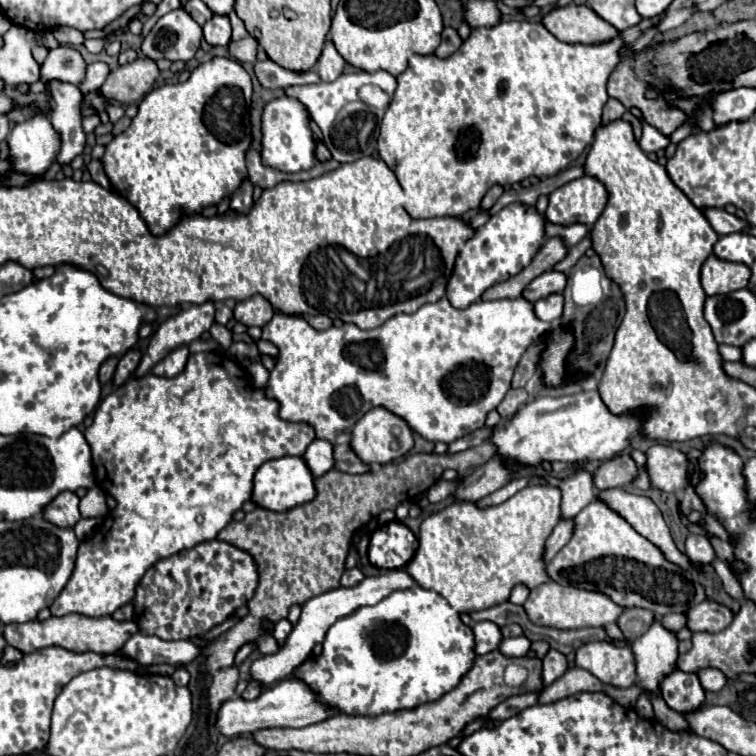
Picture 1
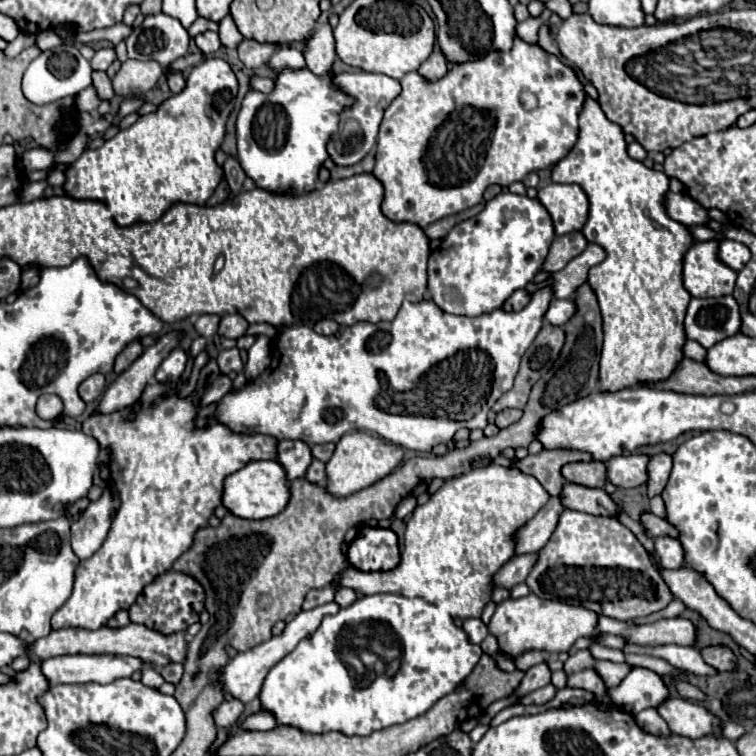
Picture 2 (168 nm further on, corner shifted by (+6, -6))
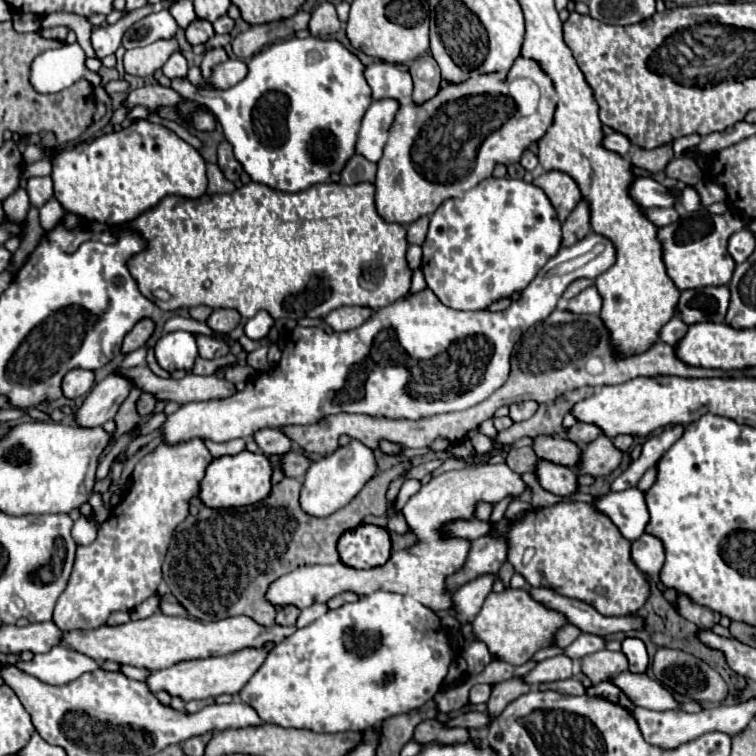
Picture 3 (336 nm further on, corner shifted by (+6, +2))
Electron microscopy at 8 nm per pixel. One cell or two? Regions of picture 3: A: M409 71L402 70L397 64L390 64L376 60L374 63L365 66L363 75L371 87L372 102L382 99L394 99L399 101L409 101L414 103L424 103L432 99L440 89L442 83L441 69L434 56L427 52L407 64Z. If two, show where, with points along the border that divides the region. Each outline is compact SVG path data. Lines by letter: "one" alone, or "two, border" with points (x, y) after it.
A: two, border (409, 71), (412, 82), (411, 99)

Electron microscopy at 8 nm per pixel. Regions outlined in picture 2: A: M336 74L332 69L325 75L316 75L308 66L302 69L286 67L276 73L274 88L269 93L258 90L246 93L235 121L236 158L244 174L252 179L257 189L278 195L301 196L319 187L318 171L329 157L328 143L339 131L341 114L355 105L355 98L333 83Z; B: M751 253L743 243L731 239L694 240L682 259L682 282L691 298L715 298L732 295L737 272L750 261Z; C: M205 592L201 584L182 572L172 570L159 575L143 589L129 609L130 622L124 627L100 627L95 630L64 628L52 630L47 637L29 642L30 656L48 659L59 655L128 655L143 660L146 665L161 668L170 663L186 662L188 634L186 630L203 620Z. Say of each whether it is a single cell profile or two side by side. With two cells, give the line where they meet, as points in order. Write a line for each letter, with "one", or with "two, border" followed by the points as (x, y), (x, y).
A: one
B: two, border (721, 240), (718, 246), (718, 257), (736, 272)
C: two, border (131, 622), (145, 624), (164, 634), (176, 630), (183, 630), (185, 632)

